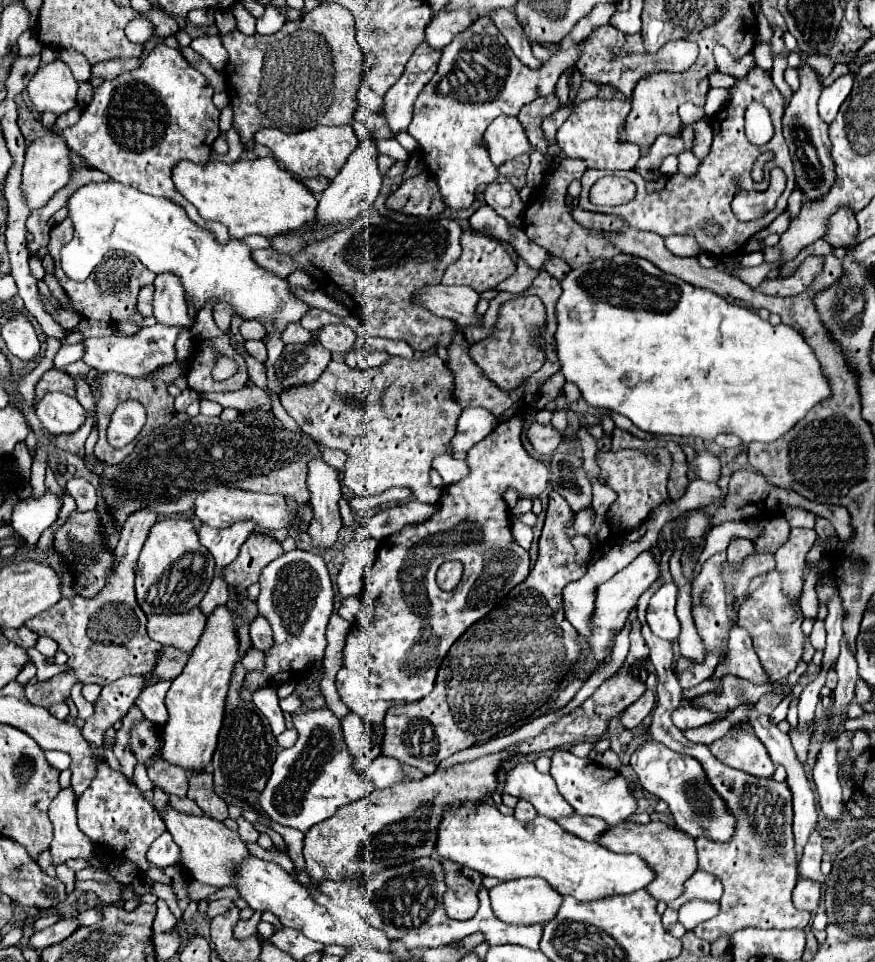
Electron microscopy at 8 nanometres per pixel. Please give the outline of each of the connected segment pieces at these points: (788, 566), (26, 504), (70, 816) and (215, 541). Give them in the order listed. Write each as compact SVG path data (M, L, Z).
M792 528L790 538L776 552L776 570L782 574L782 590L798 600L802 592L802 570L808 550L816 542L816 532L812 528Z
M46 493L42 498L24 499L14 506L10 526L30 544L36 546L40 534L56 522L58 512L62 508L62 498L56 494Z
M68 786L62 788L50 804L50 820L54 826L54 840L50 850L54 866L66 862L68 858L90 858L94 852L94 844L78 828L76 802L78 796L74 794L72 786Z
M234 522L232 526L222 530L202 526L198 536L200 536L200 542L212 552L216 566L224 568L238 556L240 546L244 544L244 540L250 536L254 528L256 526L252 526L252 522Z

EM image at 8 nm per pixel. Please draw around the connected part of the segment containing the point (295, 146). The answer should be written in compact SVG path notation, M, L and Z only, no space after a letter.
M344 124L344 126L318 126L318 128L302 130L296 134L284 134L278 128L264 128L254 134L254 142L268 146L274 152L274 156L284 162L288 172L302 176L302 178L304 176L308 176L308 178L310 176L334 178L342 170L348 156L352 154L352 148L358 146L358 138L356 138L352 126L348 126L348 124Z

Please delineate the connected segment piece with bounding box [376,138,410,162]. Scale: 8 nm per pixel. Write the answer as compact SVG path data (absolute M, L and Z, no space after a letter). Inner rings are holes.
M396 138L378 140L376 146L378 146L378 152L380 152L380 154L386 154L386 156L390 156L390 158L394 158L394 160L402 160L402 162L406 162L406 160L410 158L410 154L398 144Z

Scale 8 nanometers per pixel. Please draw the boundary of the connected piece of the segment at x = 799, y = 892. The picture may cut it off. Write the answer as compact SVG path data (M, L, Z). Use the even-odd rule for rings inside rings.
M800 878L792 892L792 902L796 910L808 910L810 914L814 914L820 902L820 884L814 880Z

